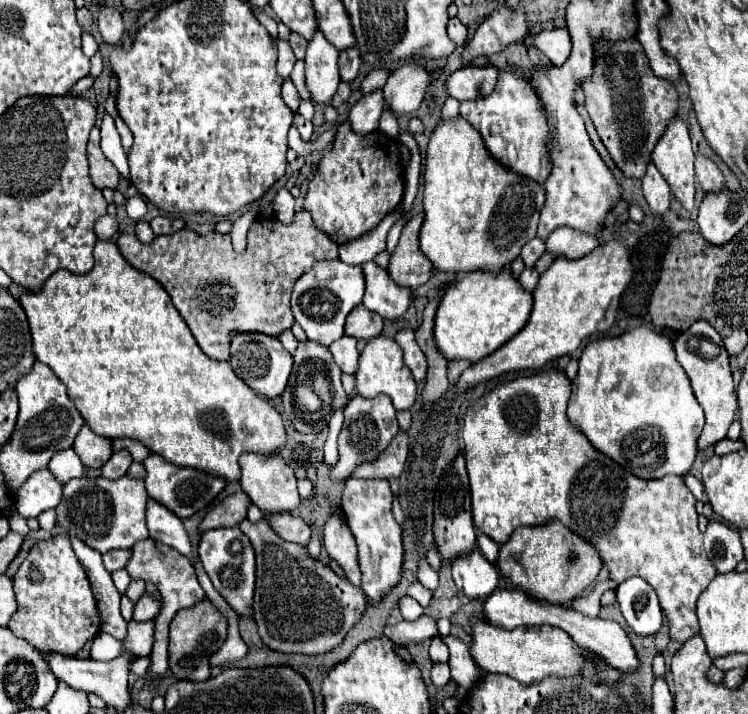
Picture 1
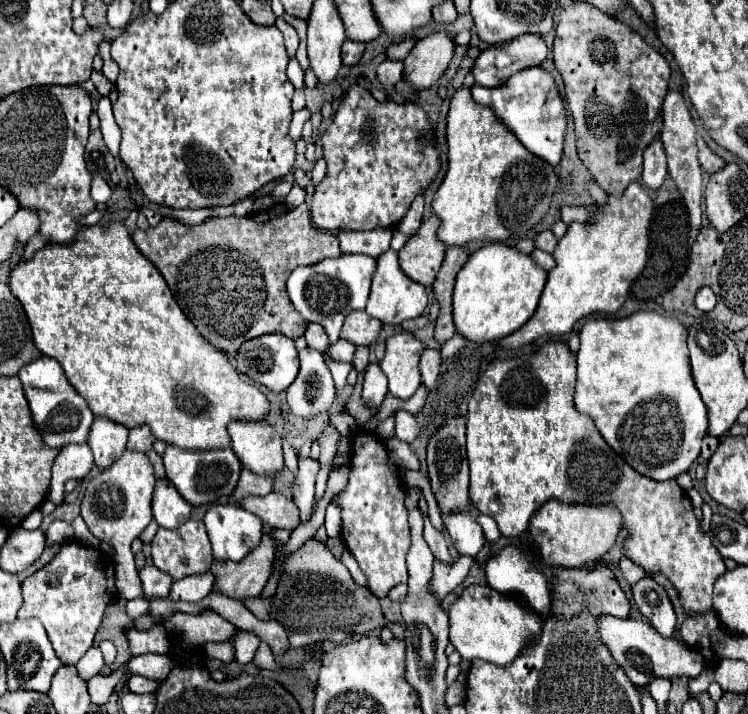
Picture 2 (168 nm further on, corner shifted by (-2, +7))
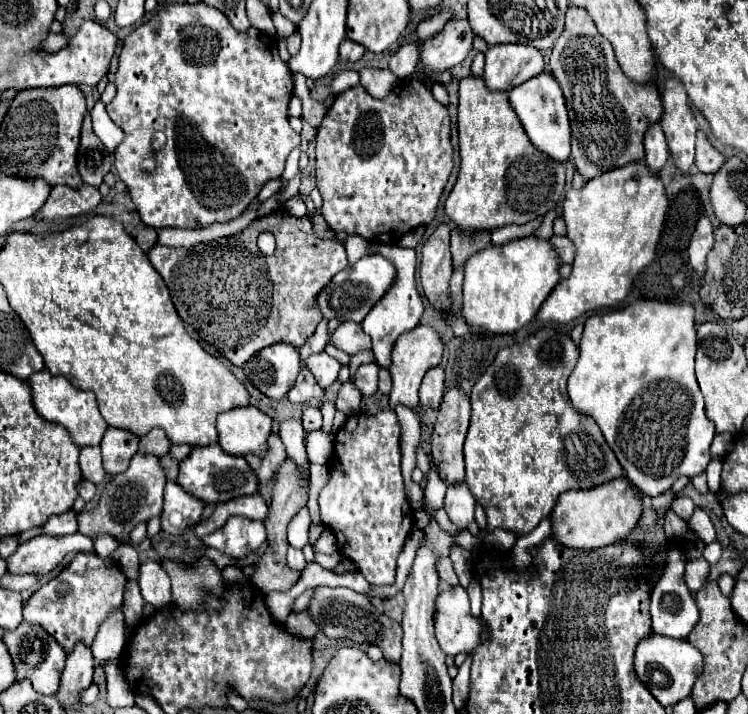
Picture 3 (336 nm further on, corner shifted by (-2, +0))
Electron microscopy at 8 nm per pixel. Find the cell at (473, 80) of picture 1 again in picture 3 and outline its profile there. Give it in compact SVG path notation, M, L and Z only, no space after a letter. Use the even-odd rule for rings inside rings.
M524 44L490 46L486 50L484 84L492 92L508 92L510 88L538 76L544 70L540 50Z

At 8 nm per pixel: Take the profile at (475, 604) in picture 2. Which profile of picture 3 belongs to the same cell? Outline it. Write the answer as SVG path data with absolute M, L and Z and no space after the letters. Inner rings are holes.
M454 586L452 590L442 592L440 600L436 600L436 638L440 648L444 648L448 656L456 656L460 652L472 654L478 646L484 644L484 636L488 636L488 626L482 618L472 616L466 588Z

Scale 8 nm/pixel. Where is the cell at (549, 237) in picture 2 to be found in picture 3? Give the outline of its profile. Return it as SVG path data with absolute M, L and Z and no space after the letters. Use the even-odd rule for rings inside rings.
M552 236L548 242L552 244L552 248L554 248L554 252L556 252L556 256L558 256L558 260L562 264L570 264L572 262L574 248L572 248L572 242L566 236Z

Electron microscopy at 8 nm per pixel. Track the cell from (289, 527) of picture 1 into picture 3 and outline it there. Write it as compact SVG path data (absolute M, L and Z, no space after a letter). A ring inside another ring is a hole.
M260 492L218 504L216 512L210 516L212 524L204 524L204 532L208 532L208 534L214 532L216 528L220 528L220 524L224 524L224 520L228 516L244 516L244 518L250 518L250 520L264 522L266 516L268 516L268 504L260 496Z

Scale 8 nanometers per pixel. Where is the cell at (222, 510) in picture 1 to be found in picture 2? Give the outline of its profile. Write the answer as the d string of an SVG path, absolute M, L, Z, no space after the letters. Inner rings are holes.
M242 469L240 481L236 485L236 501L248 497L248 495L268 495L272 491L274 477L256 477L252 471Z

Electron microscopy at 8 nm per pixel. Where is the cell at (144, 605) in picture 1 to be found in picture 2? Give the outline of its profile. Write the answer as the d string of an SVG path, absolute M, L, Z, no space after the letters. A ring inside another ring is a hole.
M144 565L140 569L140 579L142 579L142 587L146 597L166 597L170 593L172 587L172 577L168 577L168 573L156 569L154 565Z

